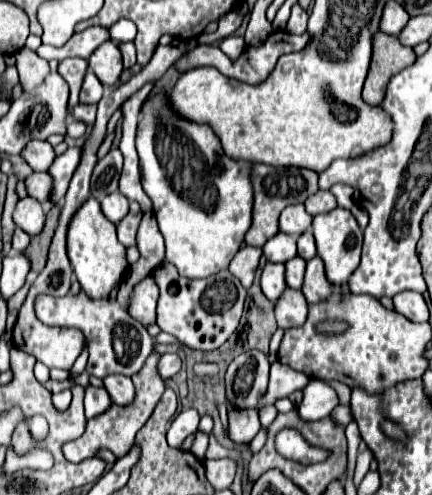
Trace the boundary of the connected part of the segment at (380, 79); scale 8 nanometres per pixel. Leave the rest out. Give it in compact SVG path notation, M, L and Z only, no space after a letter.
M378 31L374 39L370 73L366 77L364 91L362 91L364 101L370 105L382 105L388 79L394 77L404 67L412 65L414 61L416 61L416 55L412 47L404 47L398 37Z

